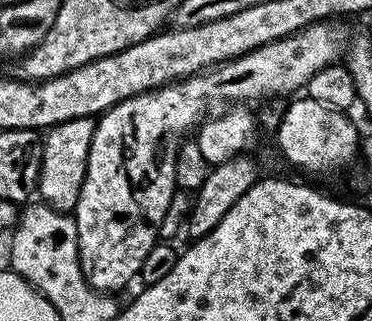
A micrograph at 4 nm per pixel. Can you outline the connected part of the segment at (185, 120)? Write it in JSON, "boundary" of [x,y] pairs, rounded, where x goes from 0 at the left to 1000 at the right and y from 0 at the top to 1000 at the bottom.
{"boundary":[[[906,56],[866,59],[790,109],[669,159],[642,184],[618,184],[538,234],[481,246],[476,259],[449,259],[444,271],[392,283],[384,296],[360,296],[274,349],[255,389],[245,470],[237,477],[234,545],[215,589],[212,626],[194,660],[210,717],[215,838],[242,894],[255,894],[261,907],[317,913],[325,894],[374,866],[387,801],[398,801],[398,776],[427,754],[425,704],[444,688],[457,657],[457,629],[468,620],[468,595],[478,583],[473,489],[508,424],[500,417],[511,405],[513,417],[573,349],[565,346],[573,333],[597,340],[610,327],[683,327],[691,308],[726,308],[734,296],[788,299],[809,287],[839,237],[860,227],[860,215],[911,193],[927,174],[946,97],[919,72],[927,69]]]}

